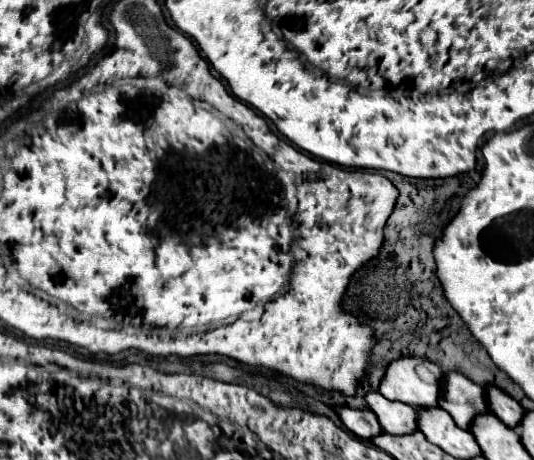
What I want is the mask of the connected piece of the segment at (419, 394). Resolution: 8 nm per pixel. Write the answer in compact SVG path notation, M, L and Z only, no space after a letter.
M401 356L389 362L379 392L389 400L399 400L413 408L437 406L441 376L441 368L427 358Z

